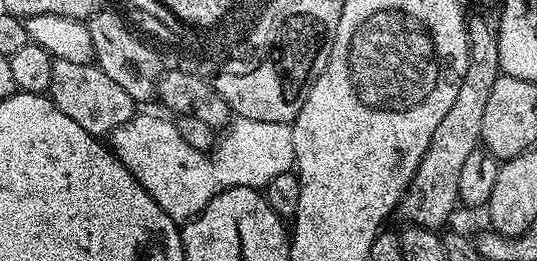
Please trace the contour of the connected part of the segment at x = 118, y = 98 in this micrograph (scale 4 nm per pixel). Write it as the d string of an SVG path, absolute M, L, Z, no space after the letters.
M54 60L51 66L51 86L47 95L55 102L55 106L59 106L59 110L63 110L63 114L67 114L67 118L79 122L83 130L98 138L108 137L135 114L135 102L131 94L127 94L127 90L123 90L123 86L118 86L112 78L107 78L107 74L103 74L96 63Z

